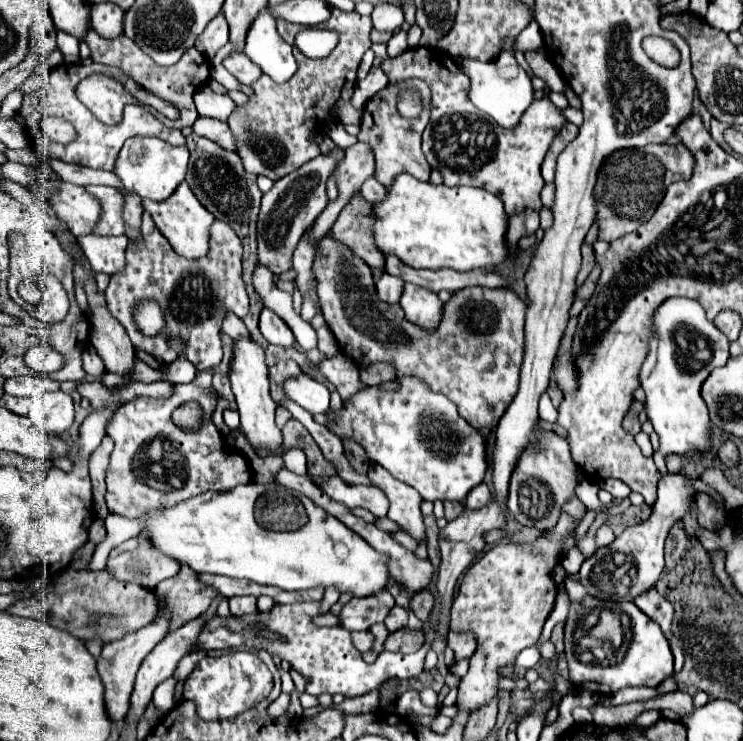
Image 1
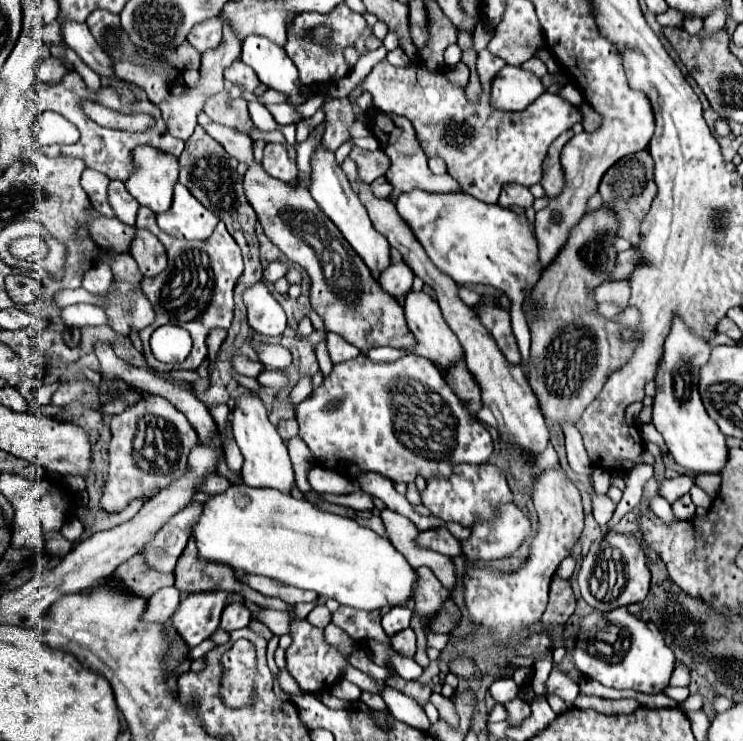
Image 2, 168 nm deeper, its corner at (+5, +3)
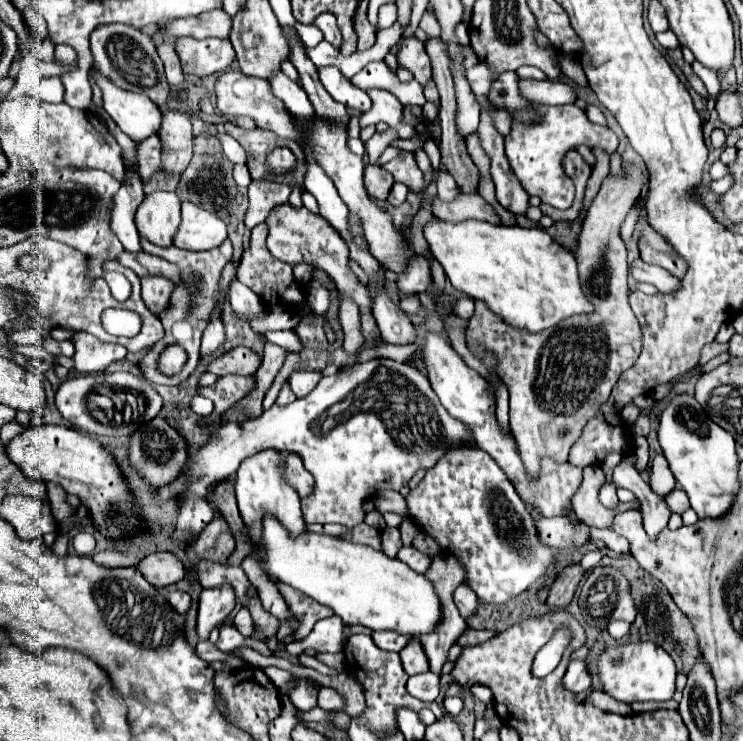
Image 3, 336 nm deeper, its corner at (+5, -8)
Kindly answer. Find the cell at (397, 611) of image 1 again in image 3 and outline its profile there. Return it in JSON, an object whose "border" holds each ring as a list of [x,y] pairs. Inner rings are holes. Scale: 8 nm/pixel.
{"border":[[[373,632],[371,638],[375,646],[379,646],[381,650],[389,650],[389,652],[401,652],[409,642],[409,638],[399,632]]]}

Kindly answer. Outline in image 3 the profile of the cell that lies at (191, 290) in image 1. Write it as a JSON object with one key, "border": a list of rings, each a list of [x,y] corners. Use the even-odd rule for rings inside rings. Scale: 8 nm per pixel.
{"border":[[[141,238],[141,246],[145,252],[153,252],[173,264],[177,264],[181,268],[181,274],[183,274],[183,286],[181,288],[175,288],[173,292],[173,298],[171,298],[171,304],[165,312],[159,314],[159,320],[163,322],[163,328],[165,328],[165,338],[159,340],[149,352],[147,356],[143,358],[143,362],[139,362],[139,368],[143,372],[143,376],[153,382],[153,384],[179,384],[183,382],[197,366],[199,362],[199,344],[201,344],[201,336],[203,336],[203,330],[209,322],[209,314],[211,310],[215,308],[215,304],[219,302],[219,278],[221,278],[221,270],[223,266],[231,260],[233,256],[233,246],[231,246],[231,240],[225,240],[221,246],[213,248],[213,250],[207,250],[207,252],[191,252],[191,250],[181,250],[177,246],[169,246],[169,248],[159,248],[159,246],[153,246],[149,244],[145,238]],[[171,344],[179,344],[185,352],[187,352],[187,362],[183,366],[183,372],[175,374],[175,376],[167,376],[159,370],[159,356],[161,352],[171,346]]]}

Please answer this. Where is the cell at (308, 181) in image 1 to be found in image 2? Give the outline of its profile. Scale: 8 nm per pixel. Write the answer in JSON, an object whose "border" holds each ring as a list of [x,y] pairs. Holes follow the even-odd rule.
{"border":[[[331,99],[325,103],[325,135],[321,139],[321,147],[327,151],[339,149],[341,143],[349,137],[349,127],[353,125],[355,117],[347,99]]]}

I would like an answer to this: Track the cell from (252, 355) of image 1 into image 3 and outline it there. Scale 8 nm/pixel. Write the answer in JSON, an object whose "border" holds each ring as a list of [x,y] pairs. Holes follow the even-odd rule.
{"border":[[[263,450],[251,458],[245,458],[235,474],[235,490],[237,490],[237,502],[239,512],[249,528],[249,538],[253,542],[261,542],[261,520],[265,514],[275,516],[289,532],[289,536],[299,536],[305,530],[305,520],[299,506],[297,492],[283,480],[283,458],[277,450]]]}

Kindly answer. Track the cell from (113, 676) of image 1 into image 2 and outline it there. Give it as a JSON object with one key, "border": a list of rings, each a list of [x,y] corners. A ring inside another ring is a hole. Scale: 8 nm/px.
{"border":[[[165,587],[155,593],[155,597],[149,599],[149,605],[145,607],[145,613],[141,615],[141,621],[145,623],[165,623],[173,611],[177,609],[181,599],[181,593],[175,587]]]}

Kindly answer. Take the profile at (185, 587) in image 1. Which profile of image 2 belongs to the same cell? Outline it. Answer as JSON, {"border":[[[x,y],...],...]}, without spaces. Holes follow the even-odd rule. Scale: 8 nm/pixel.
{"border":[[[189,539],[185,551],[181,553],[177,567],[173,571],[175,587],[181,593],[209,593],[209,591],[225,591],[231,595],[243,595],[243,585],[235,579],[233,569],[227,565],[215,565],[199,561],[195,541]]]}

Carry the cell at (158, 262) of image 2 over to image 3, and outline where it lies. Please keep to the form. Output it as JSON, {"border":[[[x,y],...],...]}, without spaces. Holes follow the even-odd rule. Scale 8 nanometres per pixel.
{"border":[[[147,276],[141,280],[143,286],[143,302],[153,314],[161,314],[171,300],[173,284],[161,276]]]}

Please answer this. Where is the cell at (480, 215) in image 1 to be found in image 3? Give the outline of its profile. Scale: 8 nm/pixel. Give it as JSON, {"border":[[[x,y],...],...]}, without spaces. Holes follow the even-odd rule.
{"border":[[[431,218],[425,224],[425,240],[453,288],[473,300],[483,300],[495,316],[517,330],[535,334],[569,316],[593,312],[579,284],[575,256],[543,228],[495,226],[479,220],[449,224]]]}

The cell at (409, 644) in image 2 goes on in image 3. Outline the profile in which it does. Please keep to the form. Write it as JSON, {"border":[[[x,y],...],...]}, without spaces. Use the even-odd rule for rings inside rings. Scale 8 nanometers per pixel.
{"border":[[[417,638],[409,640],[409,644],[401,650],[401,662],[409,676],[423,674],[429,670],[429,660],[427,660],[425,650],[421,648],[421,642]]]}

